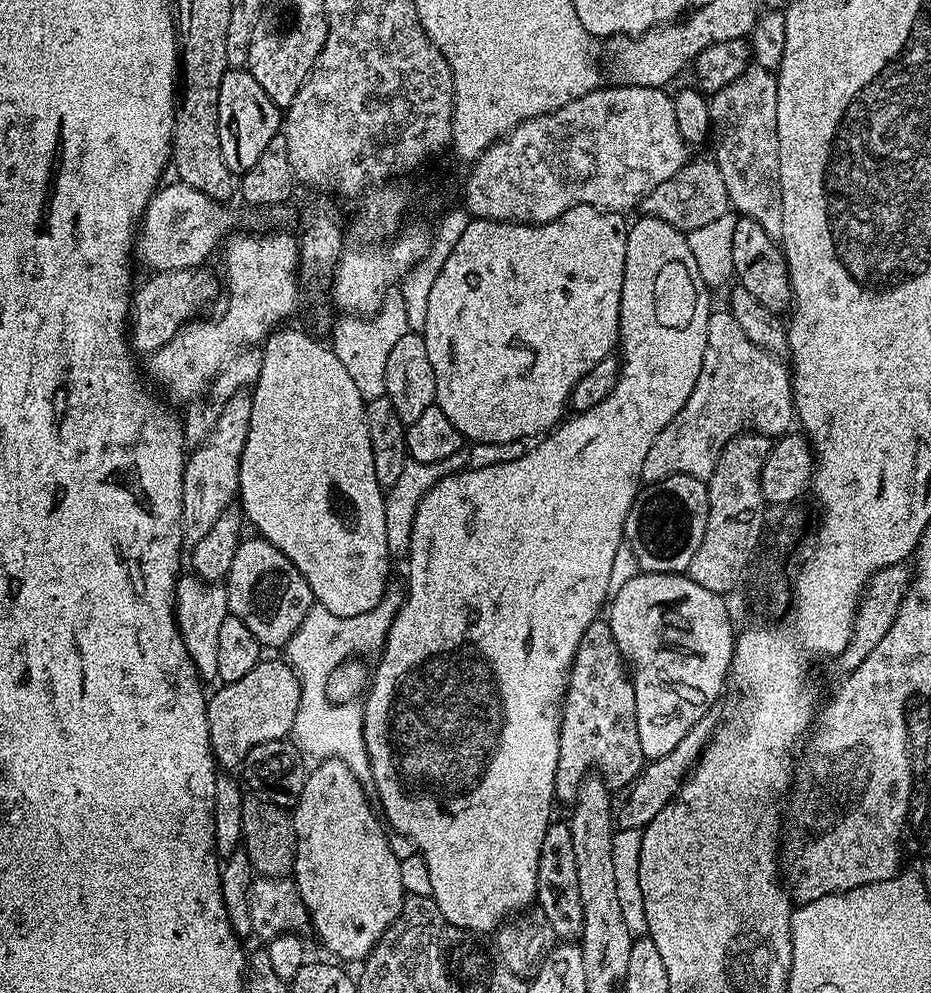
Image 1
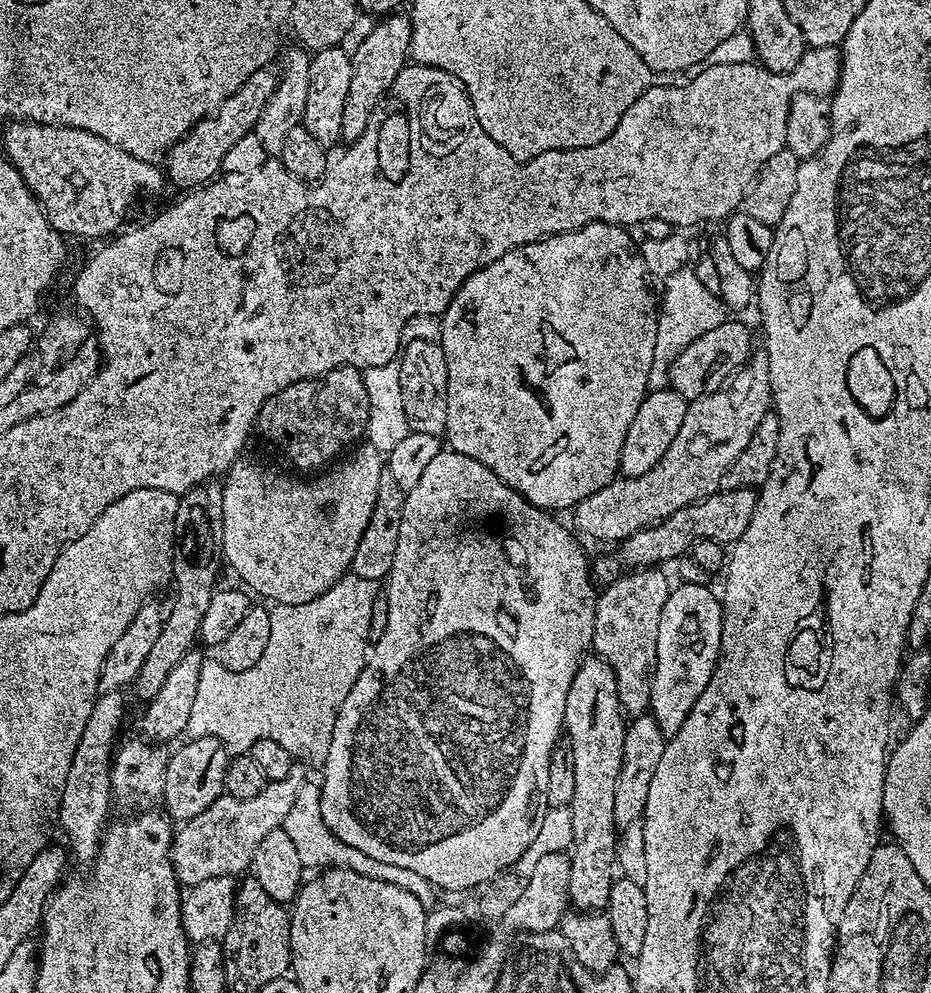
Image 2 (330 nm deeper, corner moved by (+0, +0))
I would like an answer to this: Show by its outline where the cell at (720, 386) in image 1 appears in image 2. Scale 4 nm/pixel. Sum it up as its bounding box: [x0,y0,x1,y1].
[571,356,772,542]

